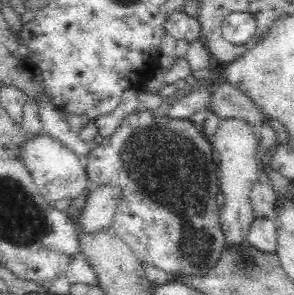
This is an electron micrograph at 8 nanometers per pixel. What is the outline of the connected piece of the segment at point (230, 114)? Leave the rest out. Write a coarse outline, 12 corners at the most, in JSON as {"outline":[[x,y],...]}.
{"outline":[[227,82],[216,85],[208,110],[253,127],[269,121],[265,110]]}

